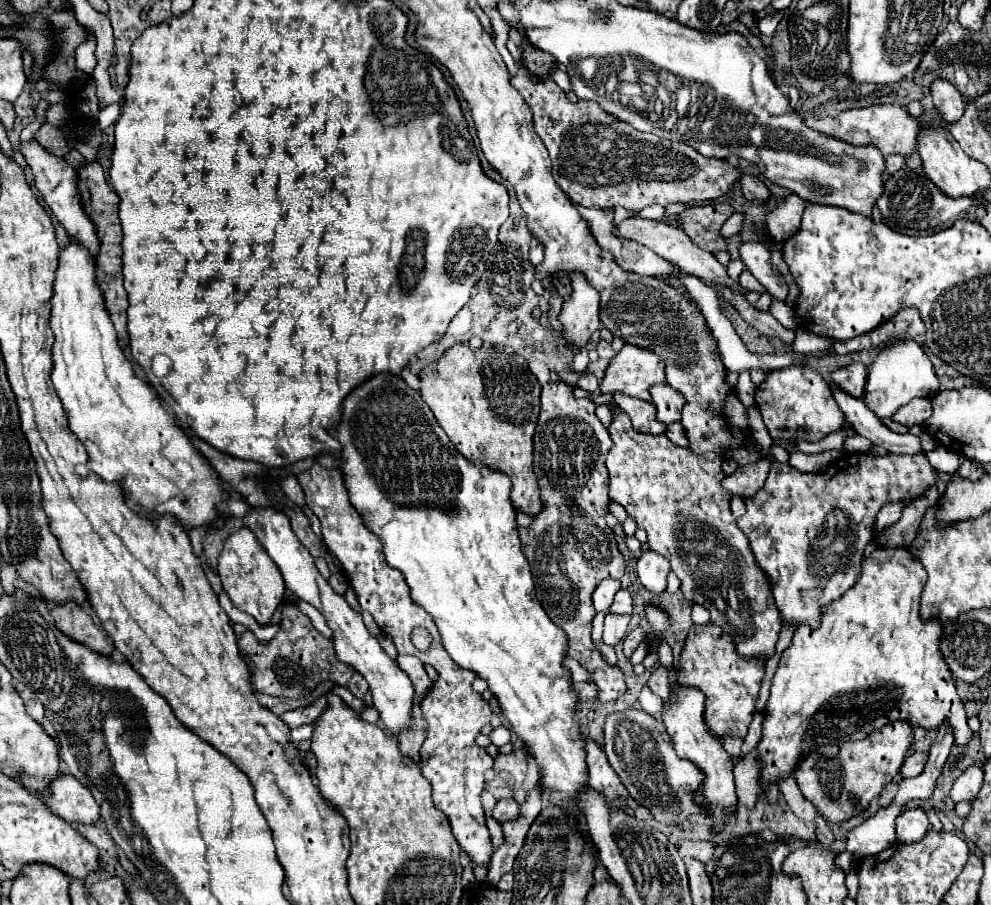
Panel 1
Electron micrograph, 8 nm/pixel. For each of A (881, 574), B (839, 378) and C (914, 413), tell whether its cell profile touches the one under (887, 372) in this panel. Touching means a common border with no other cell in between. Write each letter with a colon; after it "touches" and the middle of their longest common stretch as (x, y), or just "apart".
A: apart
B: touches (865, 383)
C: touches (909, 402)

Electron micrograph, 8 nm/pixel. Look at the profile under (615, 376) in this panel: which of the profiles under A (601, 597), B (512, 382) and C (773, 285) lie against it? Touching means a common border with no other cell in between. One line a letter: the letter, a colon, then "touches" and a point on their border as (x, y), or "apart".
A: apart
B: apart
C: apart

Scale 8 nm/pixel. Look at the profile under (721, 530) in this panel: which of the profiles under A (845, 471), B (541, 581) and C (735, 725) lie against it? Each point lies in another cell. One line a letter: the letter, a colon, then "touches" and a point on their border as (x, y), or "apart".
A: touches (762, 569)
B: touches (606, 465)
C: touches (735, 644)

